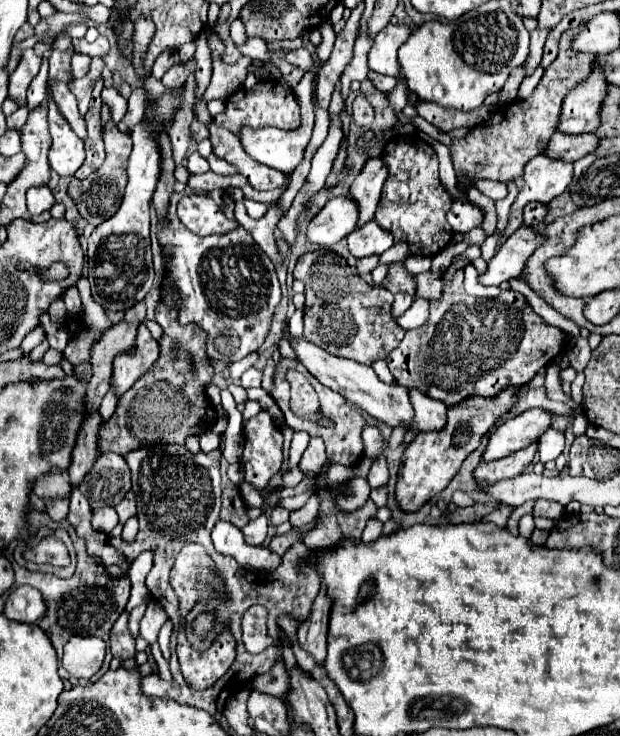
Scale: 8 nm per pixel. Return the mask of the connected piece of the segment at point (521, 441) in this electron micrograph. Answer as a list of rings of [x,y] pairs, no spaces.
[[[539,407],[527,409],[521,415],[507,419],[497,431],[491,435],[489,445],[483,453],[485,461],[501,459],[509,453],[529,447],[531,443],[539,441],[539,437],[551,427],[551,413]]]

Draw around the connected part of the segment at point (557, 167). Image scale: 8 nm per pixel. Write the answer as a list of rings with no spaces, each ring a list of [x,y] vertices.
[[[537,155],[529,165],[525,165],[525,177],[523,187],[519,189],[519,195],[511,207],[509,213],[509,225],[503,231],[503,239],[507,239],[511,233],[515,233],[521,227],[523,221],[523,207],[531,201],[549,203],[557,195],[569,191],[573,181],[573,163],[563,159],[553,159],[547,155]]]

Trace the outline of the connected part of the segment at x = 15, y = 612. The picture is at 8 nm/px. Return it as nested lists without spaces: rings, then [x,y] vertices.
[[[31,585],[13,589],[5,601],[5,617],[11,621],[35,625],[45,615],[45,601]]]

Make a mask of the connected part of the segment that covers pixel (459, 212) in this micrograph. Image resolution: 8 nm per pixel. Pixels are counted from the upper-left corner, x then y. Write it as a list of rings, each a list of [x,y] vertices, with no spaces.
[[[455,199],[453,207],[447,213],[447,221],[455,233],[467,233],[475,227],[481,227],[483,213],[477,207],[473,207],[471,203]]]

